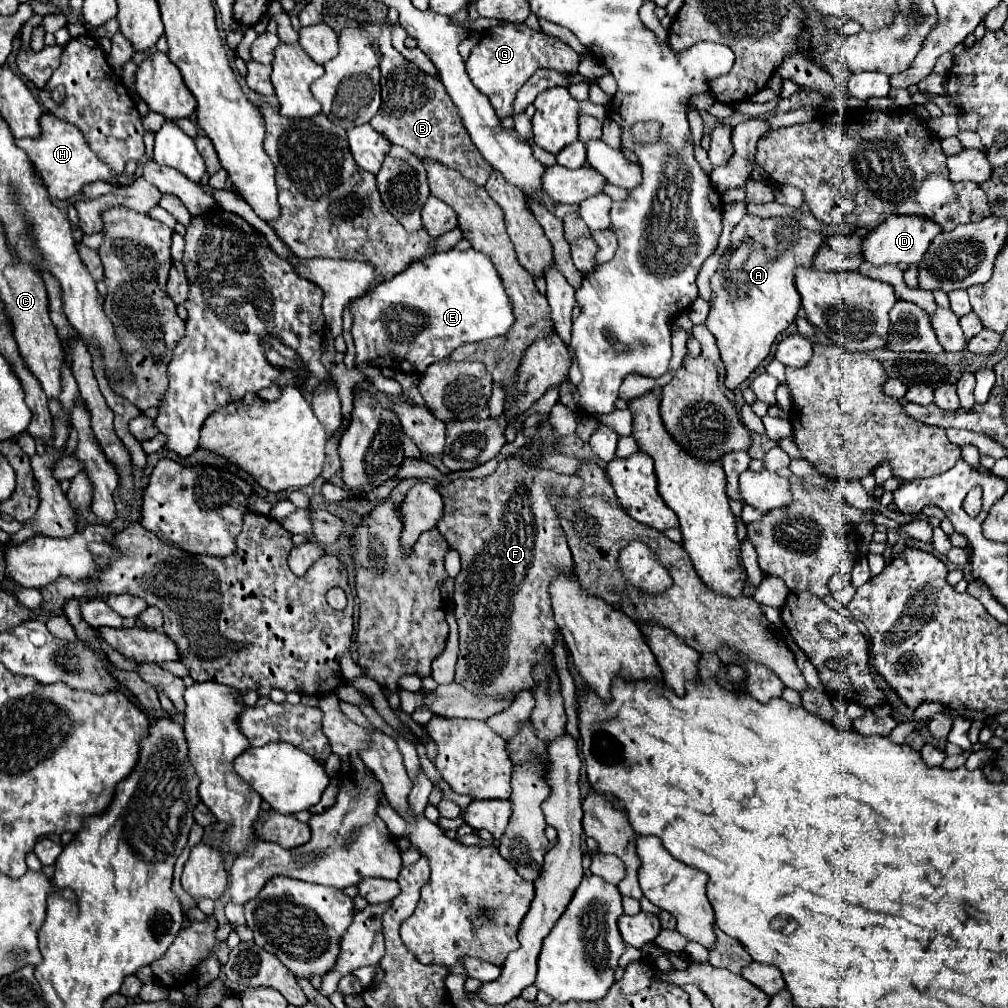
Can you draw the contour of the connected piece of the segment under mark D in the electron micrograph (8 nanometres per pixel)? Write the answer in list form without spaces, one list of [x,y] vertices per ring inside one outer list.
[[[890,214],[890,218],[886,218],[886,222],[882,222],[878,228],[874,228],[862,242],[862,252],[864,252],[864,260],[880,266],[880,264],[898,264],[898,262],[906,262],[906,264],[916,264],[920,262],[922,254],[928,250],[930,242],[934,240],[936,234],[940,234],[940,226],[938,222],[930,220],[930,218],[922,218],[922,216],[910,216],[910,214]]]

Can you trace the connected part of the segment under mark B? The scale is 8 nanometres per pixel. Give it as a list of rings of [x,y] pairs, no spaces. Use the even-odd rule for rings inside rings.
[[[388,32],[380,36],[380,52],[382,52],[382,106],[380,112],[370,120],[370,126],[386,136],[392,144],[406,146],[420,158],[430,158],[440,162],[460,174],[464,178],[484,186],[492,166],[482,158],[478,148],[470,142],[466,128],[462,126],[460,114],[450,100],[446,88],[442,86],[440,78],[424,74],[414,62],[406,60],[398,50],[392,48],[388,40]]]

